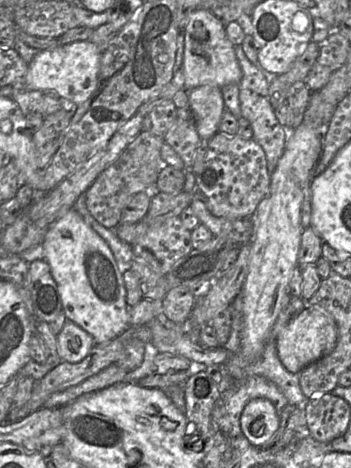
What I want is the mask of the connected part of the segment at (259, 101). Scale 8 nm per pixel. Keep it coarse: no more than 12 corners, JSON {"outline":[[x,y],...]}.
{"outline":[[235,54],[241,117],[264,150],[269,174],[289,135],[269,100],[270,76]]}

